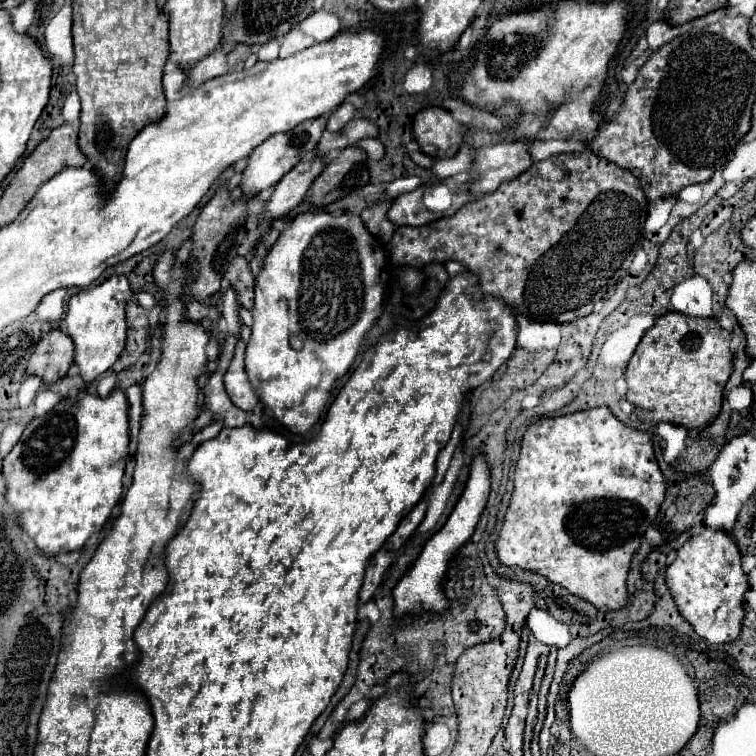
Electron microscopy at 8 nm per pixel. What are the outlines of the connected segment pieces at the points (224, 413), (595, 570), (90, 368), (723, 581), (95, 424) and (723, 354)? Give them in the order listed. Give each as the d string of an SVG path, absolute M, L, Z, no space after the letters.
M226 336L222 356L216 362L216 370L210 374L210 378L208 378L206 386L204 386L206 408L214 412L214 418L222 418L224 426L244 426L246 424L246 412L238 410L230 402L230 398L228 398L226 390L224 390L224 382L222 382L222 376L224 376L230 360L232 360L232 354L234 354L234 346L236 346L236 338Z
M608 406L588 408L588 410L574 412L574 414L564 414L564 416L558 416L558 418L540 418L534 424L530 424L528 430L522 436L520 456L518 456L516 470L514 470L514 492L512 492L512 500L508 504L508 510L506 510L504 524L502 524L502 530L498 534L498 540L494 542L496 556L498 556L498 560L500 560L502 566L522 568L522 570L528 570L528 572L542 574L542 576L546 576L546 580L550 580L554 584L560 584L570 594L574 594L574 596L578 596L578 598L594 604L598 610L624 608L626 606L626 600L628 600L626 576L628 576L628 570L630 570L632 554L640 546L646 528L654 522L664 496L666 496L666 480L664 480L664 476L662 476L656 460L654 460L652 436L648 432L638 432L638 430L628 428L626 424L622 424L610 412Z
M114 274L96 288L82 290L74 294L68 302L68 314L66 314L66 332L74 340L76 356L74 362L80 366L80 376L86 382L92 382L102 372L106 372L120 356L126 344L127 324L124 312L128 302L138 302L140 306L156 308L158 302L146 294L146 292L134 292L128 284L128 278L122 274Z
M704 526L704 530L696 536L692 536L688 542L684 542L676 550L676 560L666 568L666 586L676 602L678 612L686 622L692 624L694 632L708 640L710 644L724 644L730 640L738 638L742 620L744 620L744 592L750 588L748 586L748 576L740 566L740 552L738 544L732 532L726 530L714 530Z
M118 388L106 398L98 394L84 394L76 400L66 398L58 402L48 414L34 418L26 426L18 444L4 458L4 476L8 480L6 500L18 510L22 530L46 556L56 556L62 550L80 550L86 540L104 526L112 508L118 504L122 496L122 476L130 444L128 420L128 400Z
M666 312L644 334L628 368L626 398L632 402L640 420L670 422L688 430L706 428L714 422L722 406L722 392L732 374L730 332L720 328L714 318L690 318Z

